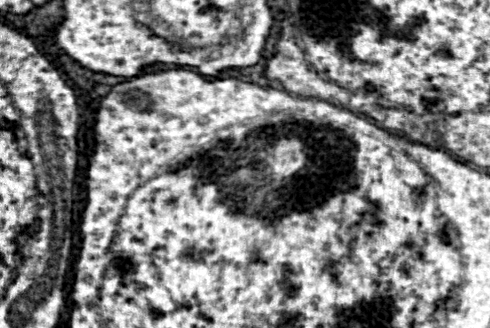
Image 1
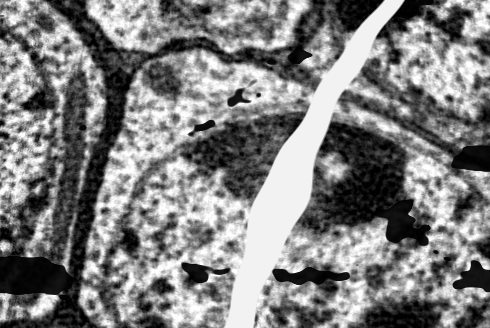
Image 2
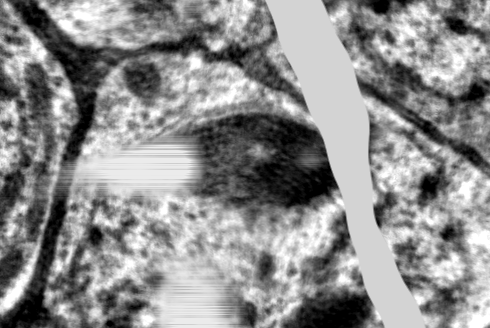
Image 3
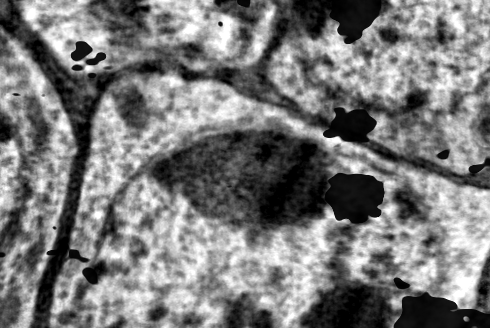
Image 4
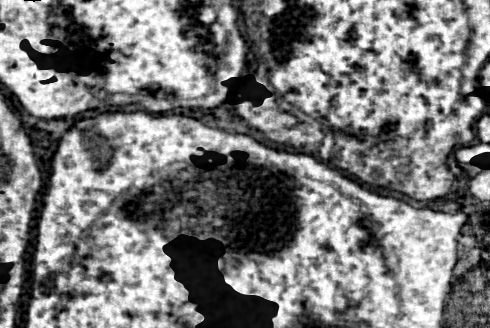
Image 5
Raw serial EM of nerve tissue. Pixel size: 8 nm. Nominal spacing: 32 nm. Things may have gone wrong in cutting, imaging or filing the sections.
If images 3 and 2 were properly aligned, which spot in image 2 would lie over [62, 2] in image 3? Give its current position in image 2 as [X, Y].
[105, 9]

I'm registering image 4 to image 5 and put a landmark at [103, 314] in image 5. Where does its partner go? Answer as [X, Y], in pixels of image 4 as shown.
[132, 292]

